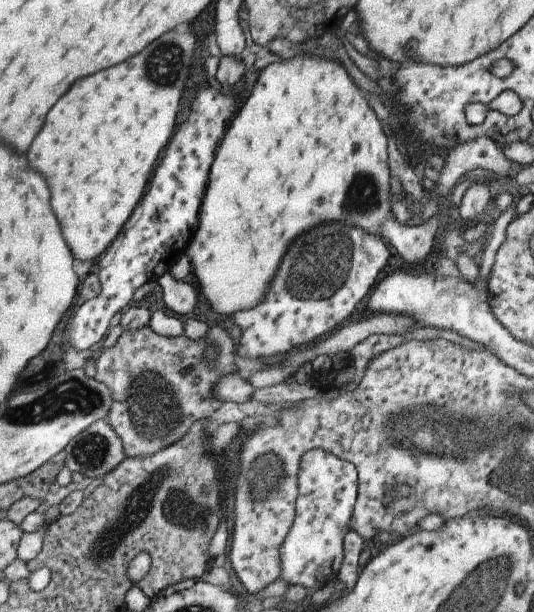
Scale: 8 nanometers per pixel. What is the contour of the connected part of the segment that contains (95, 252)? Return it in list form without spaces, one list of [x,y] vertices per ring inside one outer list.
[[[168,32],[138,56],[108,70],[80,78],[50,110],[48,120],[38,138],[34,138],[30,150],[26,152],[26,158],[32,168],[48,178],[48,184],[52,188],[52,210],[58,216],[64,238],[70,244],[74,258],[94,260],[104,250],[109,250],[122,226],[142,200],[154,172],[152,164],[158,152],[164,152],[174,134],[194,48],[196,38],[190,32]]]

